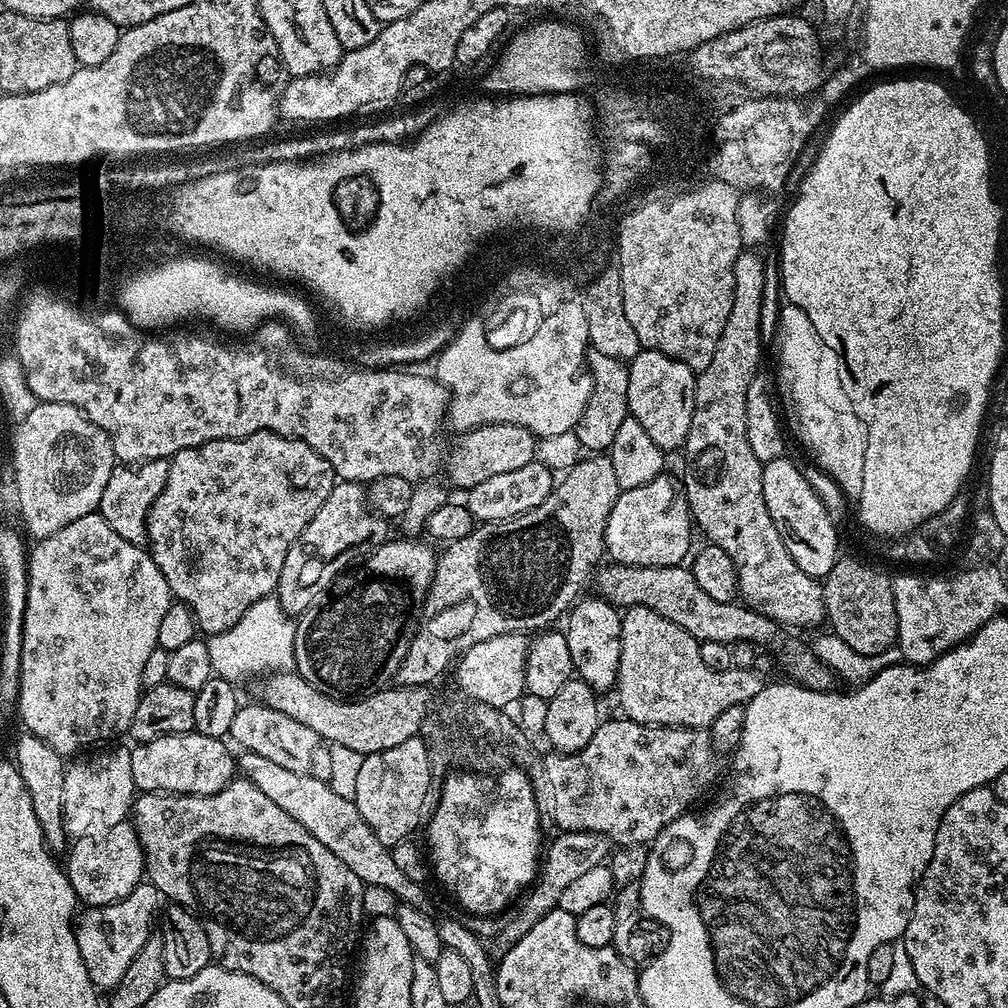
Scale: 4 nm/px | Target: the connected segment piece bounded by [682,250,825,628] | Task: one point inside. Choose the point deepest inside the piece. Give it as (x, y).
(724, 493)

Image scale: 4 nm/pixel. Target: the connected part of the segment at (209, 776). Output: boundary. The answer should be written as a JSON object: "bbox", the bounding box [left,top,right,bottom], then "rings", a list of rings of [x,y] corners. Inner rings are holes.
{"bbox":[131,731,238,796],"rings":[[[198,731],[154,738],[131,749],[133,782],[140,792],[176,792],[180,796],[216,794],[232,783],[238,772],[234,752],[224,745],[223,739],[203,736]]]}

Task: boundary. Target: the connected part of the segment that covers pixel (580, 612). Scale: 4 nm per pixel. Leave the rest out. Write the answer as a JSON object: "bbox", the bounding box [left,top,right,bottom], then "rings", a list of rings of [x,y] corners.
{"bbox":[563,598,622,694],"rings":[[[603,598],[595,599],[581,599],[579,602],[573,603],[566,616],[568,628],[563,629],[563,634],[570,646],[570,658],[575,675],[579,679],[585,680],[596,693],[604,694],[604,692],[611,693],[616,687],[618,662],[622,650],[620,641],[622,616],[617,605]]]}

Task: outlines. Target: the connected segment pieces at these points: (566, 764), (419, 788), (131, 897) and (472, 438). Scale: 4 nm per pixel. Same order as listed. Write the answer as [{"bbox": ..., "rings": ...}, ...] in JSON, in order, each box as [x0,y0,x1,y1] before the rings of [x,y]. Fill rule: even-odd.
[{"bbox":[544,718,718,846],"rings":[[[627,718],[619,719],[605,719],[600,723],[598,730],[594,734],[594,738],[590,738],[590,742],[586,742],[586,746],[582,750],[567,754],[553,751],[551,753],[552,756],[545,758],[544,768],[548,771],[548,788],[552,791],[552,816],[556,819],[557,829],[565,832],[599,832],[607,836],[609,841],[615,842],[620,846],[625,844],[647,845],[649,842],[655,840],[657,834],[669,822],[675,820],[678,816],[685,815],[691,809],[688,807],[711,786],[712,779],[716,776],[716,759],[718,759],[718,753],[712,747],[711,735],[699,728],[663,728],[660,724],[639,724]]]},{"bbox":[354,736,434,846],"rings":[[[420,736],[402,742],[402,746],[390,746],[390,750],[367,753],[358,774],[358,790],[354,797],[362,818],[374,830],[378,842],[395,846],[403,844],[420,824],[424,803],[434,788],[434,770],[430,766],[430,754]]]},{"bbox":[74,882,162,990],"rings":[[[141,882],[133,892],[126,894],[113,904],[88,908],[85,916],[75,921],[74,931],[78,950],[82,954],[82,962],[90,974],[93,984],[100,990],[111,990],[126,974],[126,966],[134,962],[134,954],[142,950],[142,942],[146,942],[153,931],[152,919],[162,908],[160,891],[151,882]]]},{"bbox":[448,424,537,490],"rings":[[[481,424],[478,428],[469,428],[464,436],[448,452],[448,480],[453,489],[467,490],[494,478],[494,474],[506,474],[509,470],[518,470],[526,462],[537,459],[537,437],[517,424]]]}]

